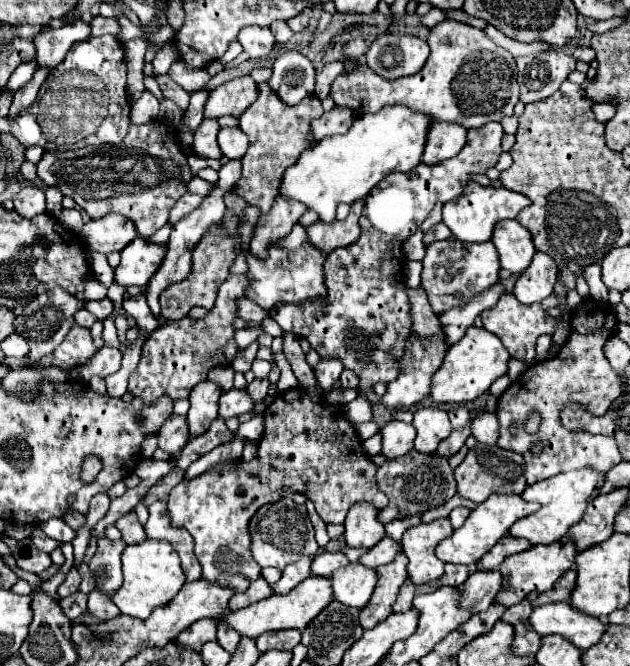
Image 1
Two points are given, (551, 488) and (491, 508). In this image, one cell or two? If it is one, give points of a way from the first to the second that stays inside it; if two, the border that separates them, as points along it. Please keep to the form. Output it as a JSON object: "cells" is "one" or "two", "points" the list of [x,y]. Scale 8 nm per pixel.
{"cells":"two","points":[[509,535],[509,530],[515,522],[540,510],[538,502],[529,502],[521,495]]}

